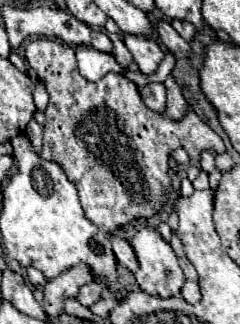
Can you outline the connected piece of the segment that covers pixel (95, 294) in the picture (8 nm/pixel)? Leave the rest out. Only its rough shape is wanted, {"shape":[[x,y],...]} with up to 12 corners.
{"shape":[[92,280],[80,288],[76,300],[92,306],[102,298],[104,286]]}

